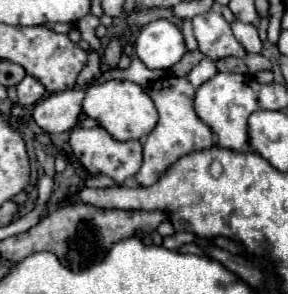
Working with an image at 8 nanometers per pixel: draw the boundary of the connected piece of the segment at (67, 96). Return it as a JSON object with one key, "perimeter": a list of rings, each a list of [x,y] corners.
{"perimeter":[[[80,88],[48,94],[34,106],[34,122],[48,134],[72,130],[80,120],[84,94]]]}

